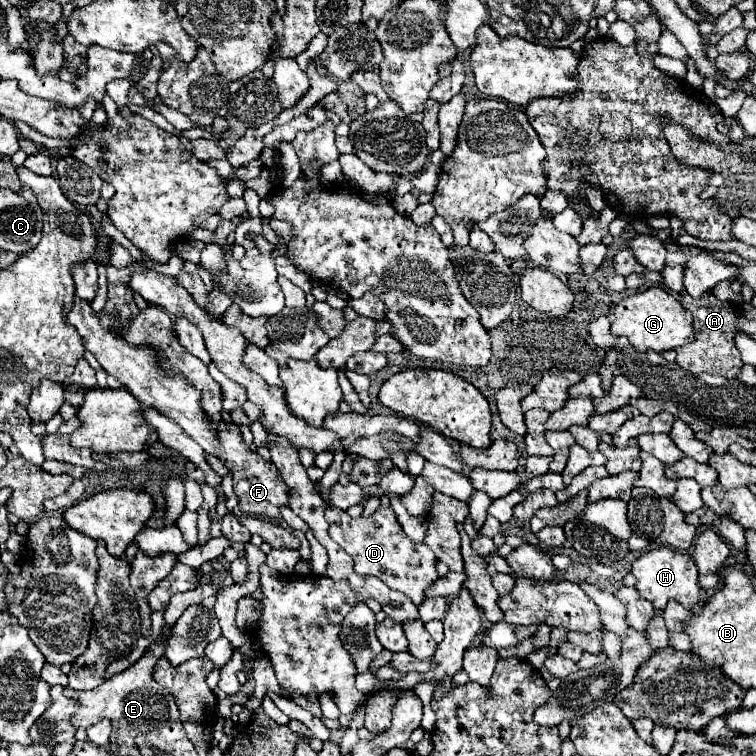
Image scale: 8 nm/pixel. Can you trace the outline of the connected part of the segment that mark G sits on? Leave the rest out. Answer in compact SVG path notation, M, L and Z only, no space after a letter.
M650 287L640 293L632 293L614 311L614 323L612 323L614 335L624 335L632 343L632 347L640 353L644 351L668 351L676 349L680 345L694 341L694 327L692 327L692 315L686 311L680 301L676 301L668 291L660 287Z

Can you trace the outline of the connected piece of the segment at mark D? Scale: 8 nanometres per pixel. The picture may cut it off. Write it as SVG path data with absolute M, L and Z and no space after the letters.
M326 507L324 517L330 523L328 535L338 545L342 545L346 553L350 553L350 557L354 559L354 571L358 575L374 575L380 581L384 581L390 589L410 597L412 603L422 605L428 587L440 577L436 571L438 559L424 541L414 543L406 537L392 507L378 507L376 513L372 513L370 517L356 517L356 519L352 519L342 509Z

